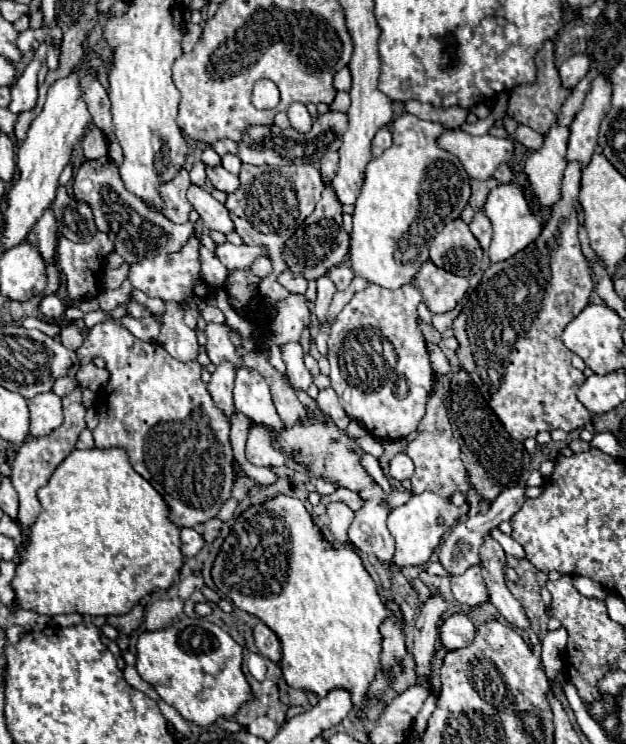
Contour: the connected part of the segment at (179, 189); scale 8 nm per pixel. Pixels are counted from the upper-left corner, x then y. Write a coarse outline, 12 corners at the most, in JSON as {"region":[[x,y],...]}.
{"region":[[181,169],[157,191],[161,213],[173,223],[187,223],[193,205],[185,197],[189,173]]}

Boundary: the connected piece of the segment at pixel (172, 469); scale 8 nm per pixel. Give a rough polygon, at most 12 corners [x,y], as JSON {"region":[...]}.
{"region":[[113,321],[95,447],[121,447],[177,527],[231,497],[229,419],[197,361]]}

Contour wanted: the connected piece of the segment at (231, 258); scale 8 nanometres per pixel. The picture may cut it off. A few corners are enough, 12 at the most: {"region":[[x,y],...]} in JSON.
{"region":[[215,245],[215,255],[231,271],[251,267],[263,247]]}

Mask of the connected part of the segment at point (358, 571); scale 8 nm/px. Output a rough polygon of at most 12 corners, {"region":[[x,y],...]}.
{"region":[[303,501],[245,509],[211,575],[275,631],[289,687],[381,667],[377,585]]}

